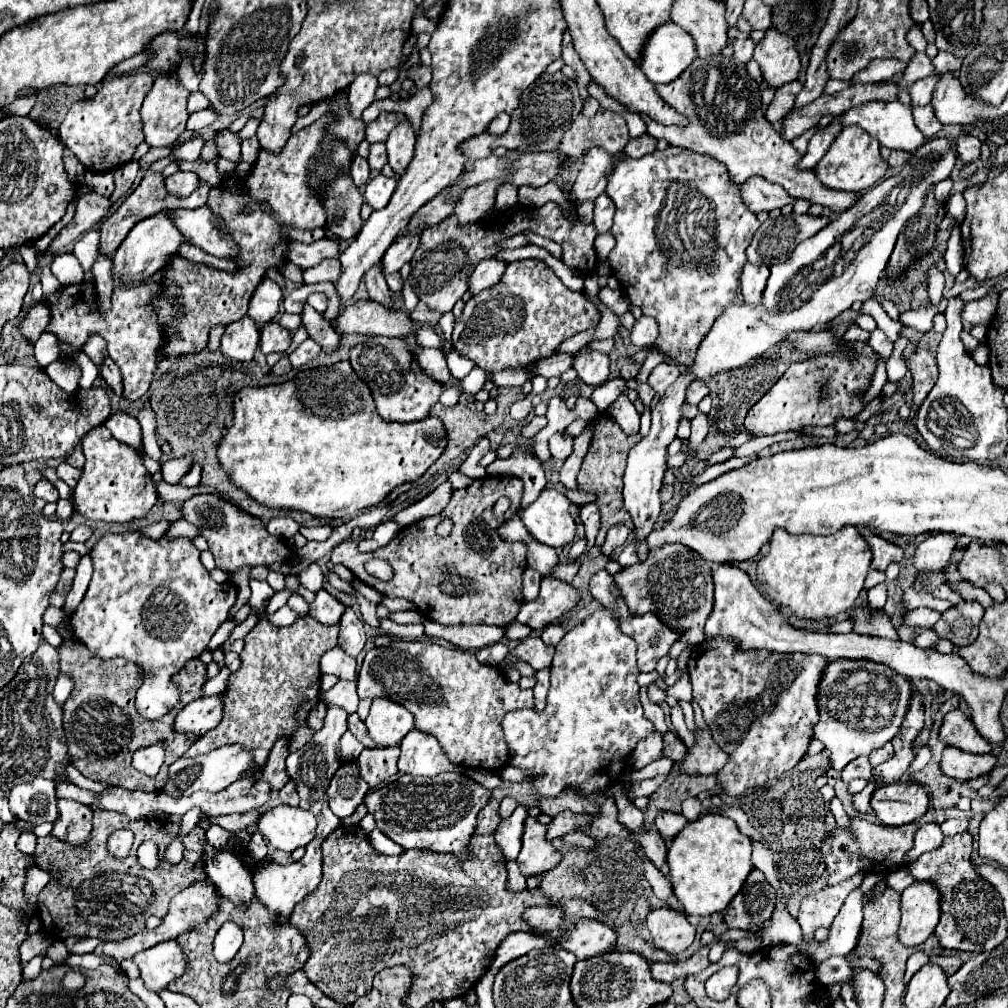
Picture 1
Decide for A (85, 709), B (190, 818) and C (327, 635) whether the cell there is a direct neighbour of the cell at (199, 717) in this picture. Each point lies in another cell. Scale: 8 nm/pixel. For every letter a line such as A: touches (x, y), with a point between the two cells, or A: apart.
A: touches (178, 712)
B: apart
C: touches (221, 718)

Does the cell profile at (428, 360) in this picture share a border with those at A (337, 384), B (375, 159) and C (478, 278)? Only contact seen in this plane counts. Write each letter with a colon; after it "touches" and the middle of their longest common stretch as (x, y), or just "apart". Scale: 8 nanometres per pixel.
A: apart
B: apart
C: apart

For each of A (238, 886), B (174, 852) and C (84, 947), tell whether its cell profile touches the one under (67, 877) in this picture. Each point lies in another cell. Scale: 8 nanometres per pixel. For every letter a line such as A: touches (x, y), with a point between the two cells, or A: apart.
A: touches (203, 860)
B: touches (168, 847)
C: touches (89, 937)

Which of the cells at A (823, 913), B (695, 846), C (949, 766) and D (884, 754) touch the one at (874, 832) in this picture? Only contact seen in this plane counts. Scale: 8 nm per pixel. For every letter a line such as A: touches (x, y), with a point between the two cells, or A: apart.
A: touches (847, 878)
B: apart
C: apart
D: apart

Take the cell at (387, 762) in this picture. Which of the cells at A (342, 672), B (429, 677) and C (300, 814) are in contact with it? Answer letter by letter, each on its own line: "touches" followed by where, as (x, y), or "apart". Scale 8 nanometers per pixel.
A: apart
B: apart
C: apart

